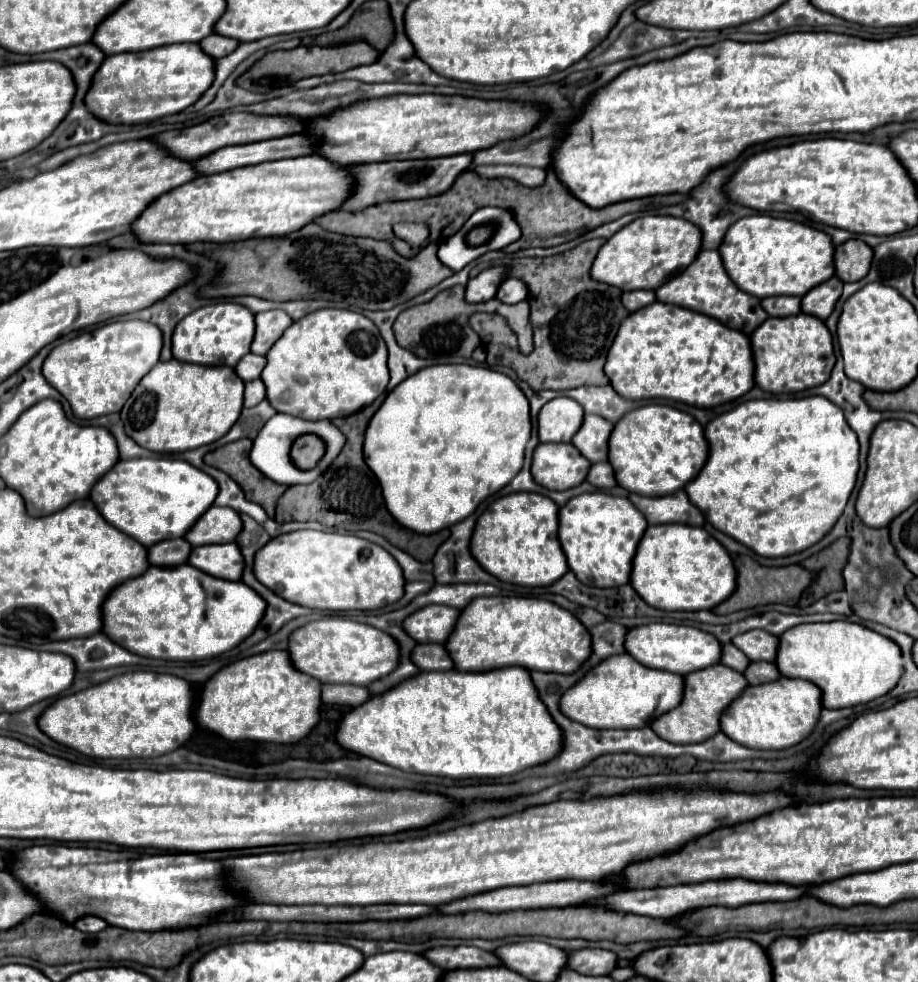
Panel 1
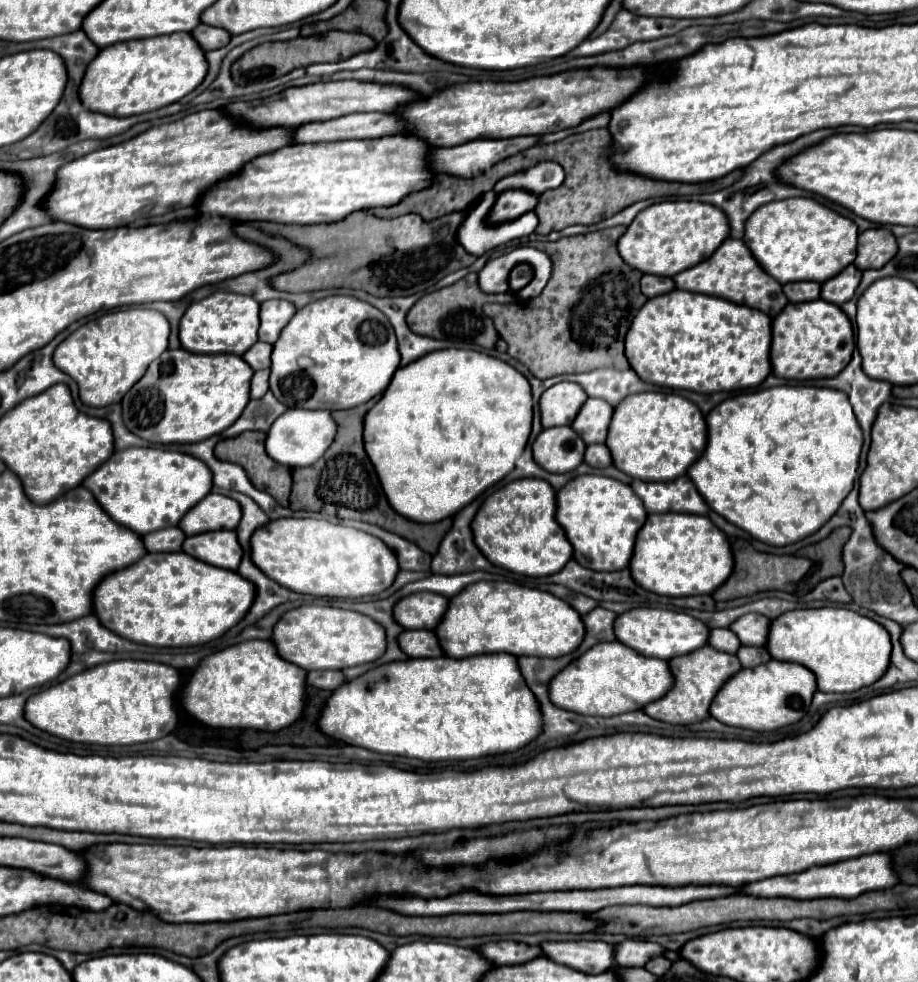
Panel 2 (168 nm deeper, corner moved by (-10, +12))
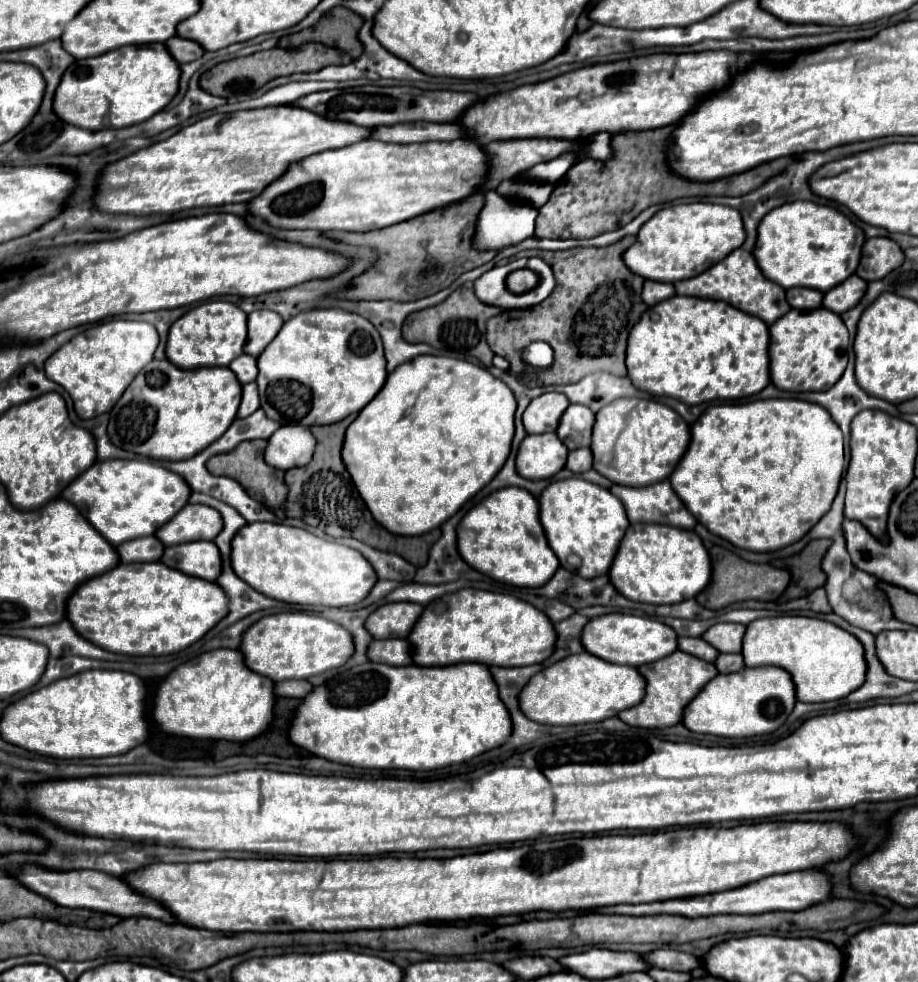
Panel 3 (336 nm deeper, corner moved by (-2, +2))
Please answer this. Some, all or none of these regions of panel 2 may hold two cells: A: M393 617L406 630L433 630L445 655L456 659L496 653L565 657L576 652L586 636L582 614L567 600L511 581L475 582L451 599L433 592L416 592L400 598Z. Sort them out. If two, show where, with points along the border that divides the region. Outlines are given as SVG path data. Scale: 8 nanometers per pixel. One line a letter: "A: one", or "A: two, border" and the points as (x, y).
A: two, border (450, 599), (448, 601), (448, 608), (434, 630)

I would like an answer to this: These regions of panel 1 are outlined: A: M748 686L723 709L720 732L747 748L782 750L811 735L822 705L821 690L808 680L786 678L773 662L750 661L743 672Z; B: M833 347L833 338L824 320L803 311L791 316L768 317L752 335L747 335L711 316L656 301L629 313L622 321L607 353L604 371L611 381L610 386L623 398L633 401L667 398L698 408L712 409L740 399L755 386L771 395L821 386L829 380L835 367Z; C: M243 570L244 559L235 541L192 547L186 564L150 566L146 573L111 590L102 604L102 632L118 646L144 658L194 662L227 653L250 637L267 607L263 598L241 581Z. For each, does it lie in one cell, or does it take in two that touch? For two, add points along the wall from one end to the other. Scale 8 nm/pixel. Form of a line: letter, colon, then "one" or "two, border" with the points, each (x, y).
A: two, border (782, 676), (770, 682), (748, 685)
B: two, border (750, 335), (749, 339), (754, 366), (753, 382), (755, 385)
C: two, border (186, 564), (193, 565), (215, 577), (240, 581)

